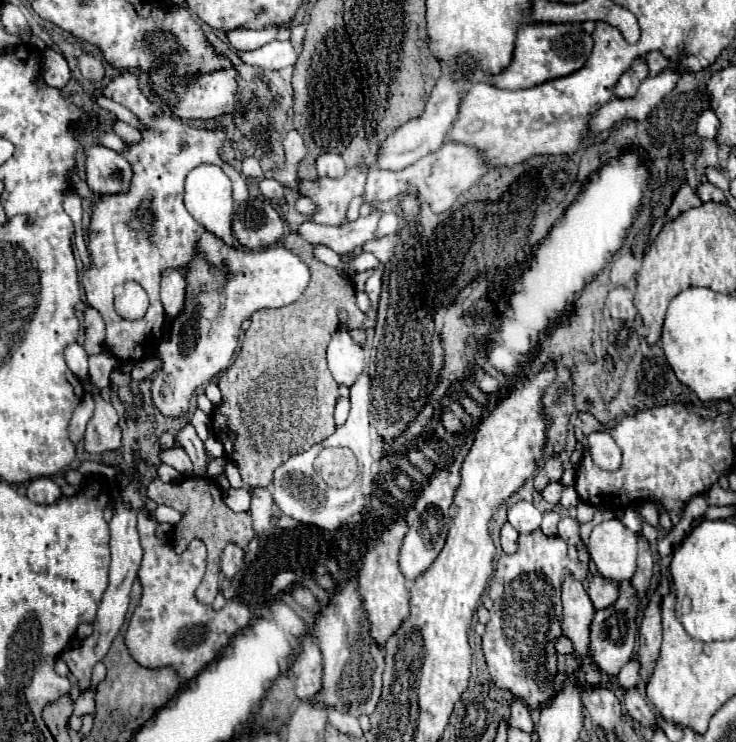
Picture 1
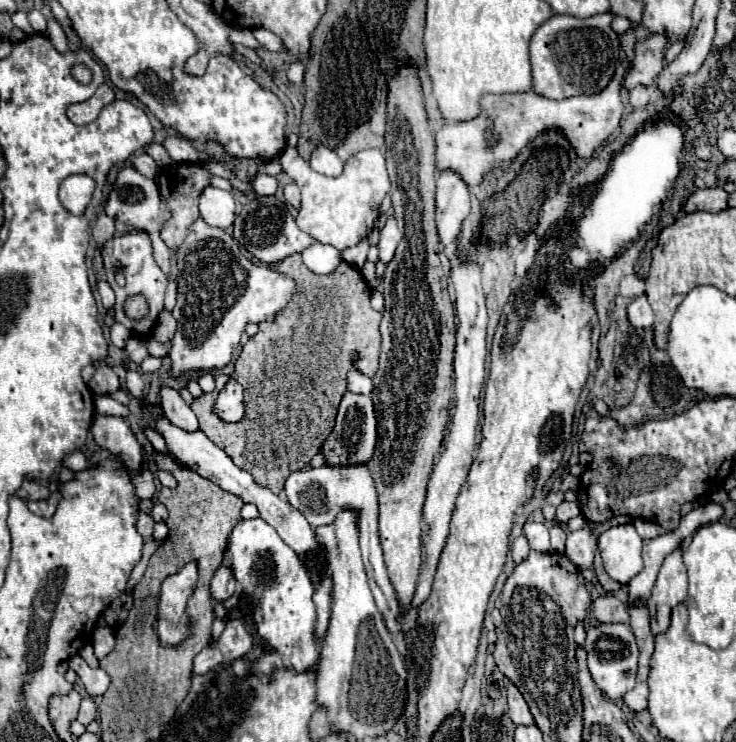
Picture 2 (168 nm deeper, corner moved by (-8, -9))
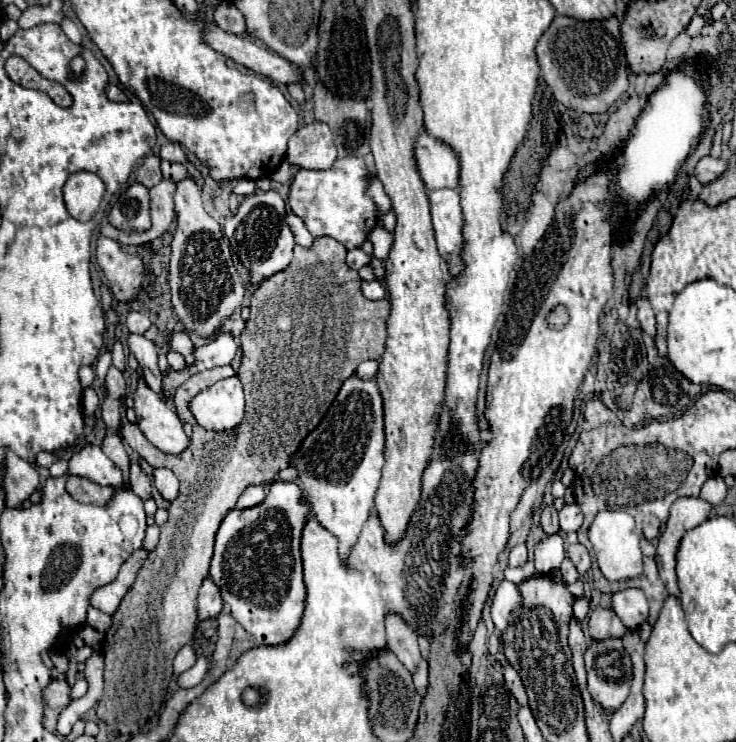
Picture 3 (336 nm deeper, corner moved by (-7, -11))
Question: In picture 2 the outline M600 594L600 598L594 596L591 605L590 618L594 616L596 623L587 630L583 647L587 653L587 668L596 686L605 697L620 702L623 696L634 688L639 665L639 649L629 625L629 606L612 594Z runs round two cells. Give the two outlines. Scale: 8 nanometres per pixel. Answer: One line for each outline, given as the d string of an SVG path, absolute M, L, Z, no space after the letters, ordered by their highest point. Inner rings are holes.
M600 594L600 598L594 596L590 618L594 616L594 622L601 624L629 623L629 606L612 594Z
M629 623L592 624L587 630L583 647L587 653L587 668L596 686L605 697L620 702L634 688L639 665L639 649Z

